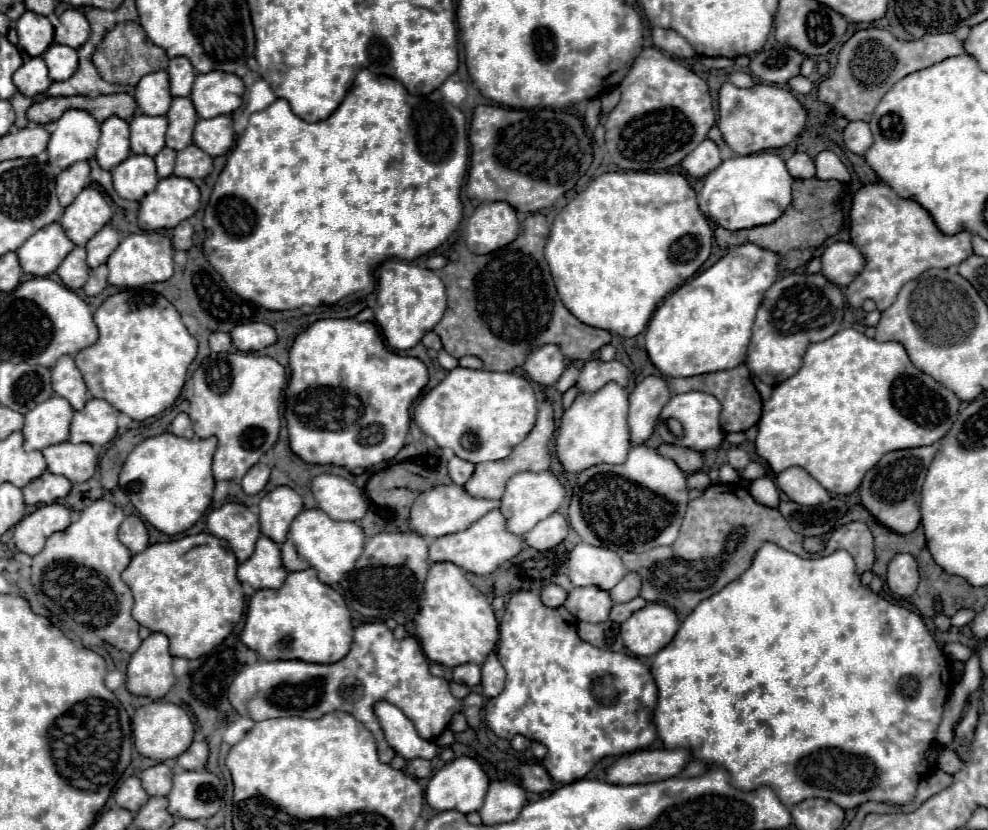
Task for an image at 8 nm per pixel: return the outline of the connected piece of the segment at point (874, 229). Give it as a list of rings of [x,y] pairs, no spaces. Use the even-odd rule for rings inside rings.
[[[868,184],[854,194],[850,234],[852,244],[856,244],[868,260],[856,280],[844,288],[844,296],[852,308],[860,308],[866,298],[872,298],[878,310],[886,310],[896,300],[904,282],[918,278],[930,268],[958,266],[964,258],[972,256],[972,234],[968,230],[954,236],[940,232],[928,210],[914,200],[900,198],[886,184]]]

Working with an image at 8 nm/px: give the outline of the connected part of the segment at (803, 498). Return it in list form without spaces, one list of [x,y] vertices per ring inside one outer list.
[[[792,466],[778,474],[778,488],[796,504],[802,506],[818,506],[830,500],[830,492],[824,490],[804,468]]]

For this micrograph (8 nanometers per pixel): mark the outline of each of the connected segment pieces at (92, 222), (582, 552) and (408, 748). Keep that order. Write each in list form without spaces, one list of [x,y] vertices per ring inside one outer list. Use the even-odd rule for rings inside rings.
[[[84,188],[76,200],[64,210],[60,226],[76,246],[86,242],[112,220],[112,208],[102,192],[96,188]]]
[[[578,544],[568,556],[568,576],[574,586],[600,586],[610,590],[624,578],[626,568],[620,556],[608,548]]]
[[[380,700],[374,704],[374,712],[378,716],[378,712],[386,712],[382,716],[382,730],[386,736],[386,742],[406,760],[410,758],[424,758],[424,760],[432,760],[438,752],[434,742],[428,742],[424,738],[420,738],[416,734],[414,724],[404,716],[404,712],[400,708],[396,708],[394,704]]]

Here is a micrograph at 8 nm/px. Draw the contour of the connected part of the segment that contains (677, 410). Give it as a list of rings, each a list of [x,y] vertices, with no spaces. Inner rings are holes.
[[[686,392],[686,394],[676,394],[672,396],[672,400],[664,406],[658,424],[656,424],[656,432],[660,434],[660,438],[668,444],[676,444],[676,446],[686,446],[692,450],[710,450],[710,448],[718,448],[724,440],[724,434],[720,432],[720,402],[706,392]],[[706,428],[710,428],[710,436],[706,442]],[[716,428],[716,430],[714,430]],[[716,434],[716,436],[714,436]]]

